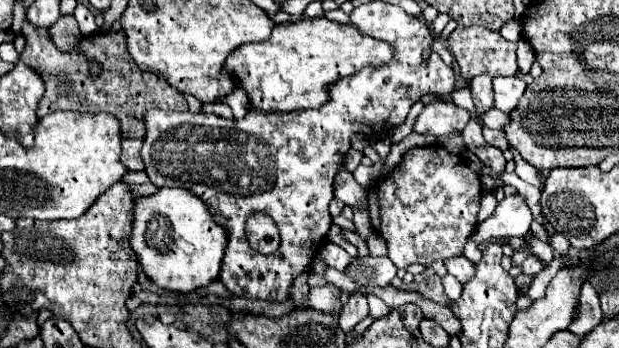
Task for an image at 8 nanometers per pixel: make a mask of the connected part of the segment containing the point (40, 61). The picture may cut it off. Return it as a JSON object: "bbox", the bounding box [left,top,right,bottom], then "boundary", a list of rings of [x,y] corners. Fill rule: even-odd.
{"bbox":[21,23,187,137],"boundary":[[[23,23],[21,33],[27,39],[27,47],[21,53],[21,61],[29,65],[45,83],[45,93],[37,105],[37,117],[55,111],[77,111],[77,113],[109,113],[119,119],[123,137],[143,137],[143,113],[151,107],[169,111],[187,111],[187,101],[173,89],[163,77],[149,71],[141,71],[131,55],[127,53],[125,35],[119,31],[97,31],[79,39],[79,51],[63,53],[55,47],[49,29],[39,31],[31,23]],[[99,63],[101,71],[91,73],[89,65]]]}

